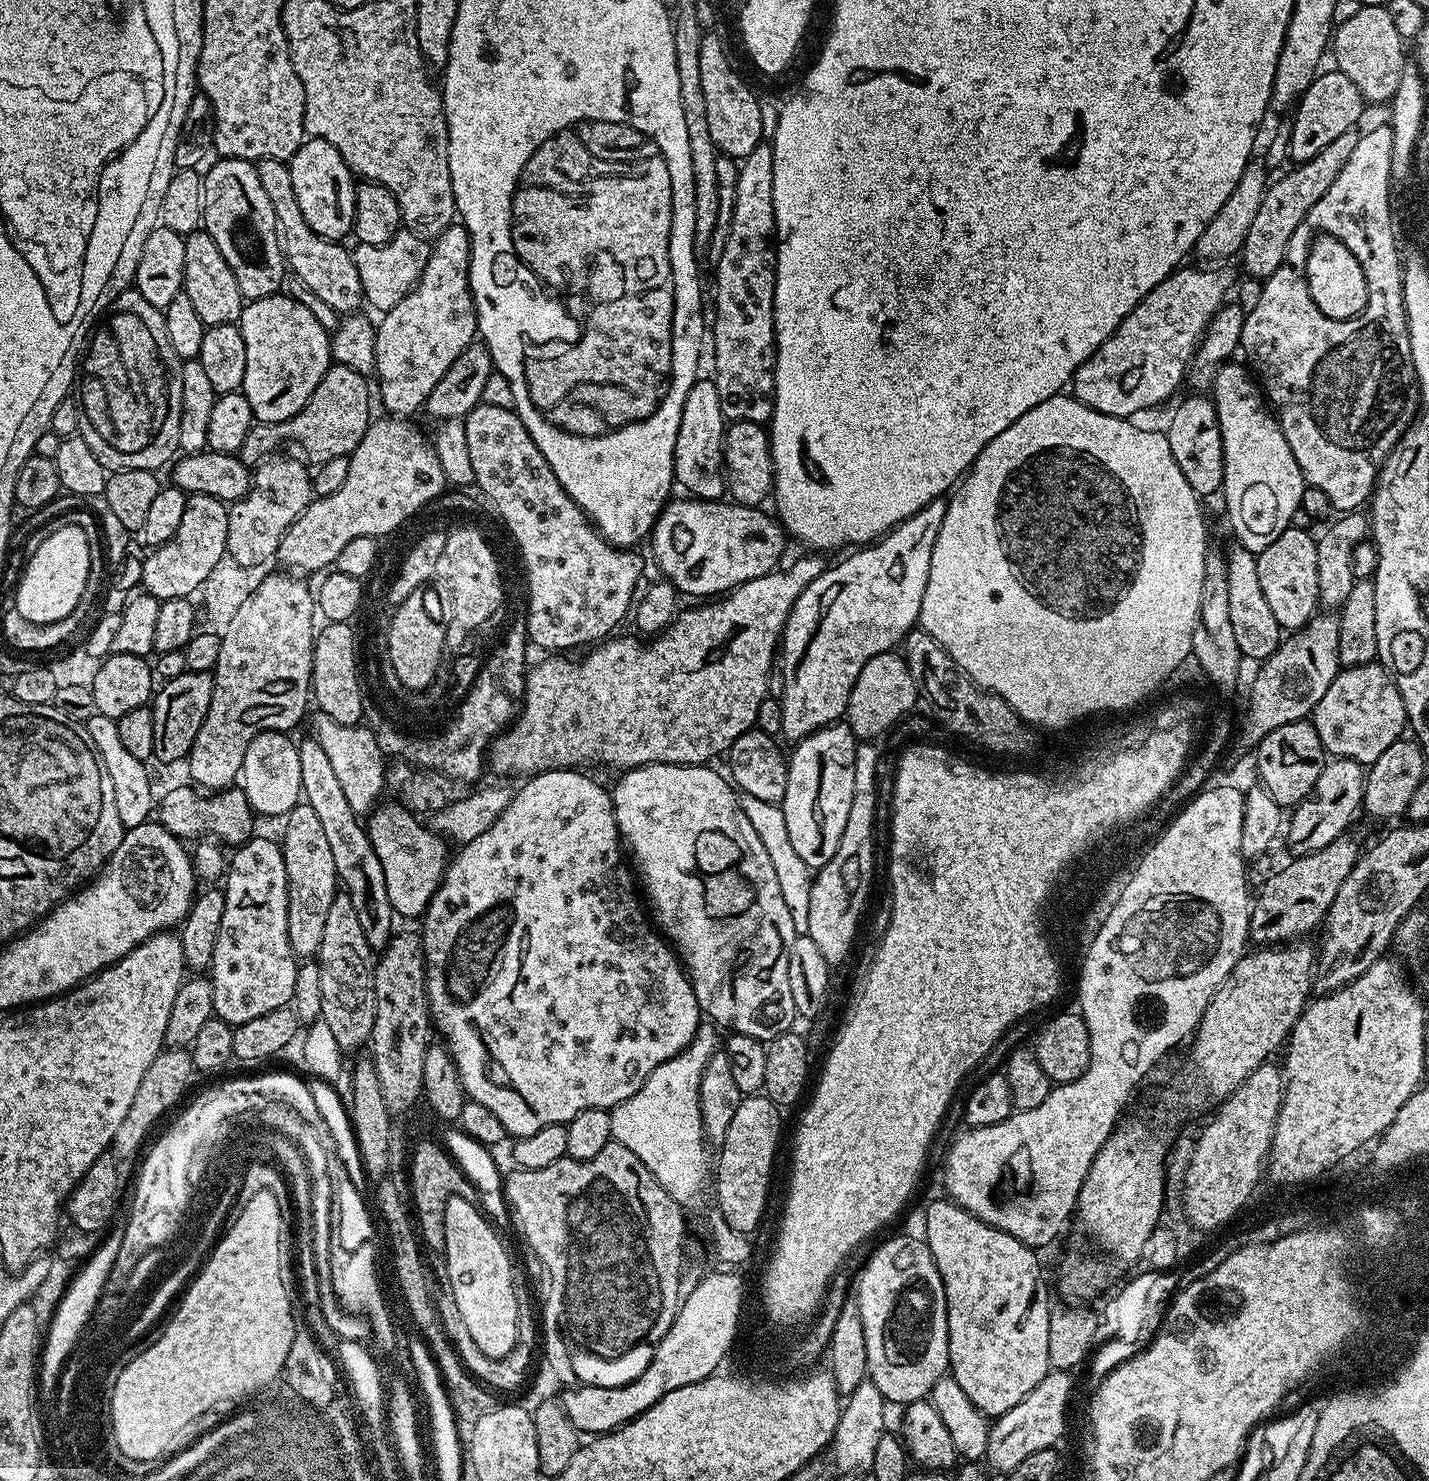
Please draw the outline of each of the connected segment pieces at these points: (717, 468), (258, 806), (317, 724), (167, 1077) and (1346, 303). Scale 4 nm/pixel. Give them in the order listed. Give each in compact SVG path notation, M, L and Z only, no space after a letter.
M698 378L682 402L682 422L678 422L678 442L674 442L675 483L685 488L689 497L697 500L718 500L726 492L724 470L724 430L726 421L722 414L722 402L718 398L715 379Z
M260 732L246 748L240 782L253 811L266 816L286 816L302 796L297 743L287 733Z
M319 710L313 711L312 728L314 737L326 750L330 758L331 768L335 771L339 785L342 786L346 799L352 810L359 814L368 814L377 807L382 793L385 791L384 770L386 757L378 750L378 742L374 734L366 726L360 724L339 724L330 718L330 714Z
M165 1047L150 1062L150 1070L146 1070L146 1075L142 1078L142 1083L138 1086L138 1094L134 1094L134 1103L130 1105L130 1110L126 1114L126 1119L122 1126L118 1126L118 1134L114 1141L114 1152L117 1157L132 1156L144 1144L144 1139L148 1136L148 1131L179 1102L185 1099L184 1091L188 1088L188 1083L194 1077L192 1067L192 1053L183 1048Z
M1319 233L1307 256L1307 286L1318 310L1328 318L1349 320L1365 309L1369 288L1365 271L1349 247L1328 233Z

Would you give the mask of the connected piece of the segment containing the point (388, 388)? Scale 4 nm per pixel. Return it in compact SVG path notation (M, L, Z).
M454 222L450 227L436 237L431 245L432 253L426 262L426 270L422 270L420 280L416 283L406 298L398 302L398 306L391 308L389 312L383 313L375 325L376 345L376 367L374 376L380 379L380 400L384 403L384 412L401 418L411 417L411 412L416 412L428 403L430 390L442 382L442 374L450 370L454 358L462 354L468 345L477 339L476 330L476 307L472 301L470 290L470 258L472 257L472 243L468 237L463 223Z

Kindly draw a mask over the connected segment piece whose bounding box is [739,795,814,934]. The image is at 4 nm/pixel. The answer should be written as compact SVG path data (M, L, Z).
M741 795L739 799L740 812L748 819L747 827L754 834L758 834L762 846L766 849L766 855L774 866L774 874L778 877L778 887L782 889L782 899L790 910L790 919L794 922L794 930L798 934L807 933L810 926L810 890L814 872L813 869L806 866L806 862L802 862L802 858L798 858L798 853L794 851L794 846L790 843L783 807L779 804L762 802L762 798L753 796Z

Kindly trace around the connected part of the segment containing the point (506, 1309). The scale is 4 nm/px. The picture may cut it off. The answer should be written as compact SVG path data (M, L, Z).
M452 1196L450 1202L446 1202L444 1257L448 1267L447 1279L454 1302L458 1302L458 1310L478 1350L490 1358L502 1360L511 1354L518 1334L518 1302L515 1301L514 1282L511 1281L514 1260L508 1257L499 1234L476 1206L465 1196Z

